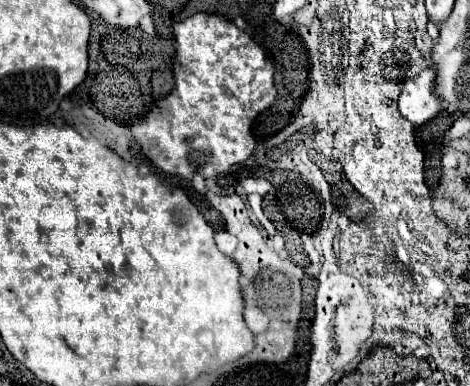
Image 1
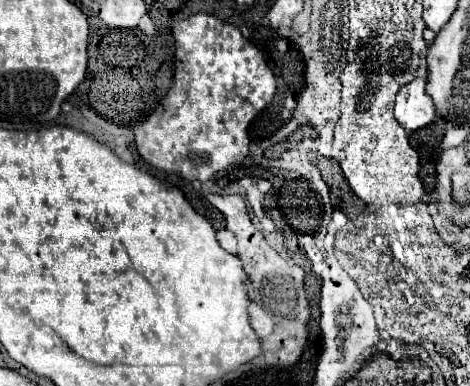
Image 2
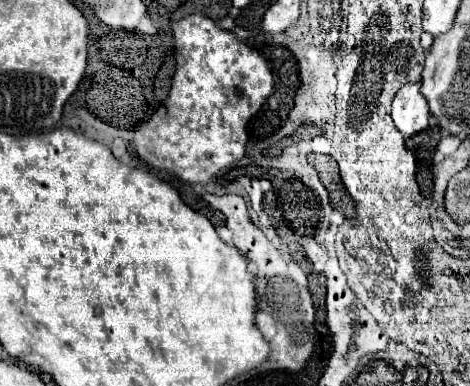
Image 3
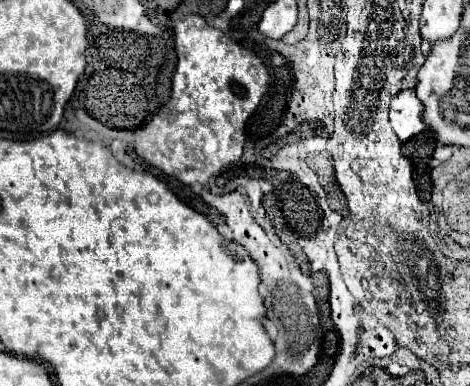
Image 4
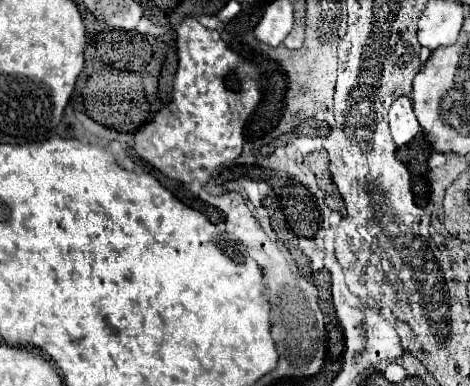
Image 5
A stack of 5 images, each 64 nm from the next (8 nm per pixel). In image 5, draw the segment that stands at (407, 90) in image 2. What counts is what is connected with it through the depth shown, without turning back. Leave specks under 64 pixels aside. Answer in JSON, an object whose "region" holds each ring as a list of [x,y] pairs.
{"region":[[[400,96],[390,106],[390,130],[398,146],[408,144],[416,134],[420,134],[420,124],[412,112],[412,98]]]}

